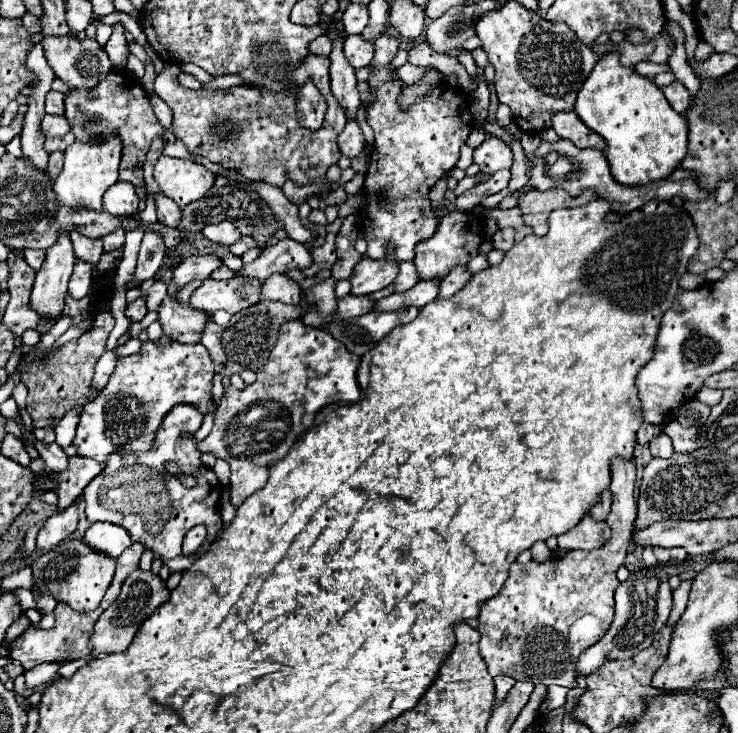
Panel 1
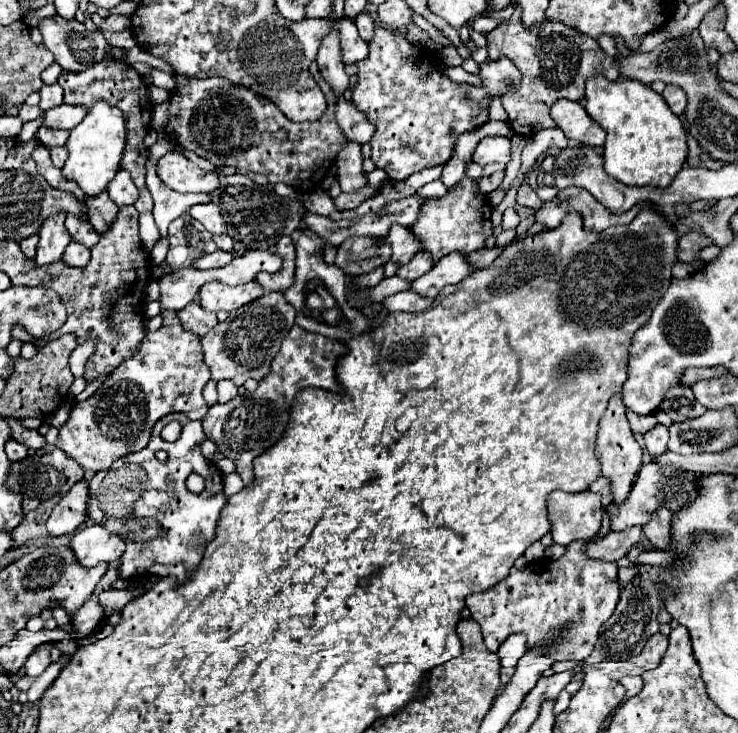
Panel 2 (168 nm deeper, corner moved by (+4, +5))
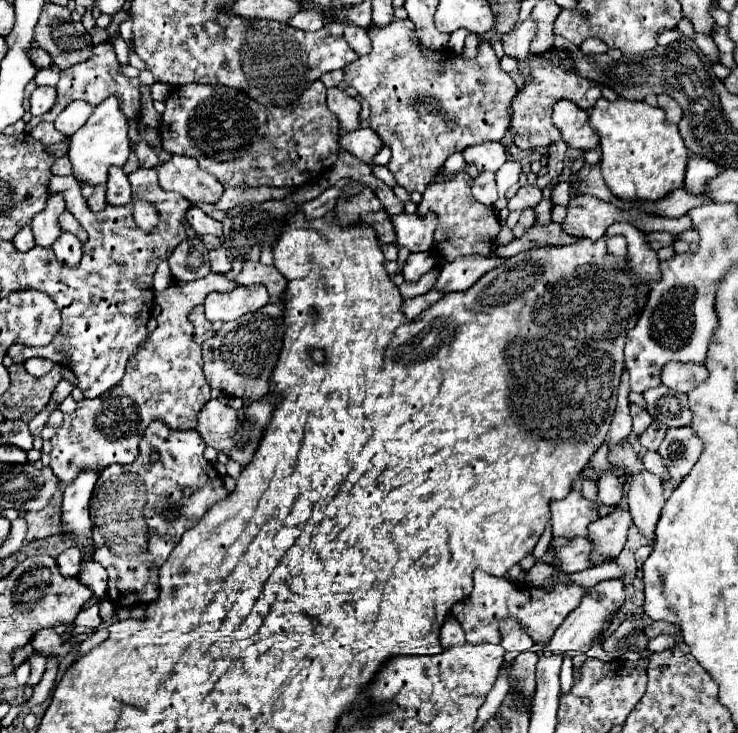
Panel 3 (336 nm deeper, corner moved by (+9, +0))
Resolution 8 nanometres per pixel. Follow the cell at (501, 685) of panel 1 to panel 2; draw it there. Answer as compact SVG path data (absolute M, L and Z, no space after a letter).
M511 634L499 648L501 666L515 666L517 660L527 652L527 638L525 634Z

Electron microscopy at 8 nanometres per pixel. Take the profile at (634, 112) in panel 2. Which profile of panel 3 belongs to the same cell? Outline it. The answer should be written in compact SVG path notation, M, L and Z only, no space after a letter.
M622 97L616 101L598 99L590 109L590 127L600 137L602 177L616 197L656 201L682 187L688 149L682 143L678 127L666 123L660 107Z

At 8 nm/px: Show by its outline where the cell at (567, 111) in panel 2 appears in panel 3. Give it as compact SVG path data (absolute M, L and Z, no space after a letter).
M558 101L554 105L552 123L560 129L568 147L590 151L598 147L598 135L588 125L588 113L572 101Z

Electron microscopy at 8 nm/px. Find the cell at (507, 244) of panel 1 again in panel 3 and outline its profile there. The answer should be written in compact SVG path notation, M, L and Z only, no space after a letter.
M522 185L518 193L508 201L508 211L524 211L536 207L542 199L542 191L536 185Z

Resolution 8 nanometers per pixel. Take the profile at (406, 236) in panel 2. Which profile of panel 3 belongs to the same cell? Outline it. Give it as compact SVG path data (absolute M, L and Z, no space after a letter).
M398 213L392 215L394 231L396 231L396 245L406 247L410 253L418 251L430 251L432 247L432 233L436 229L436 215L408 215Z

